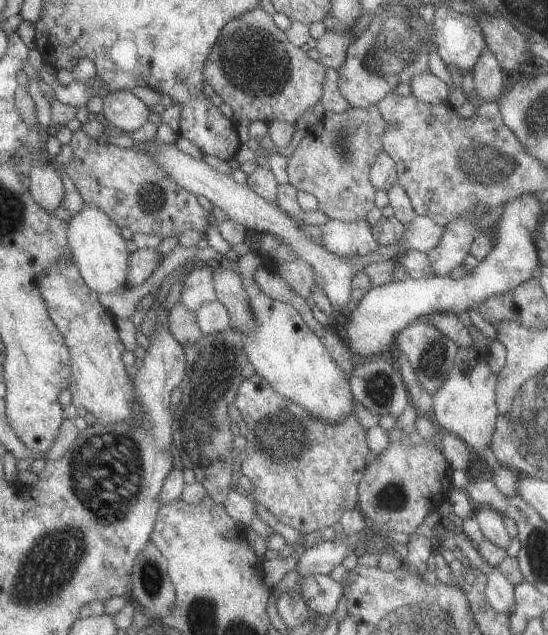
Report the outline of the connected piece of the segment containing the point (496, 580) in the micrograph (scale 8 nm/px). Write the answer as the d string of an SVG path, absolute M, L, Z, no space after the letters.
M491 567L491 571L485 575L483 595L485 595L487 605L495 613L505 613L507 617L513 615L513 609L515 609L513 587L505 581L505 577L499 573L497 567Z

